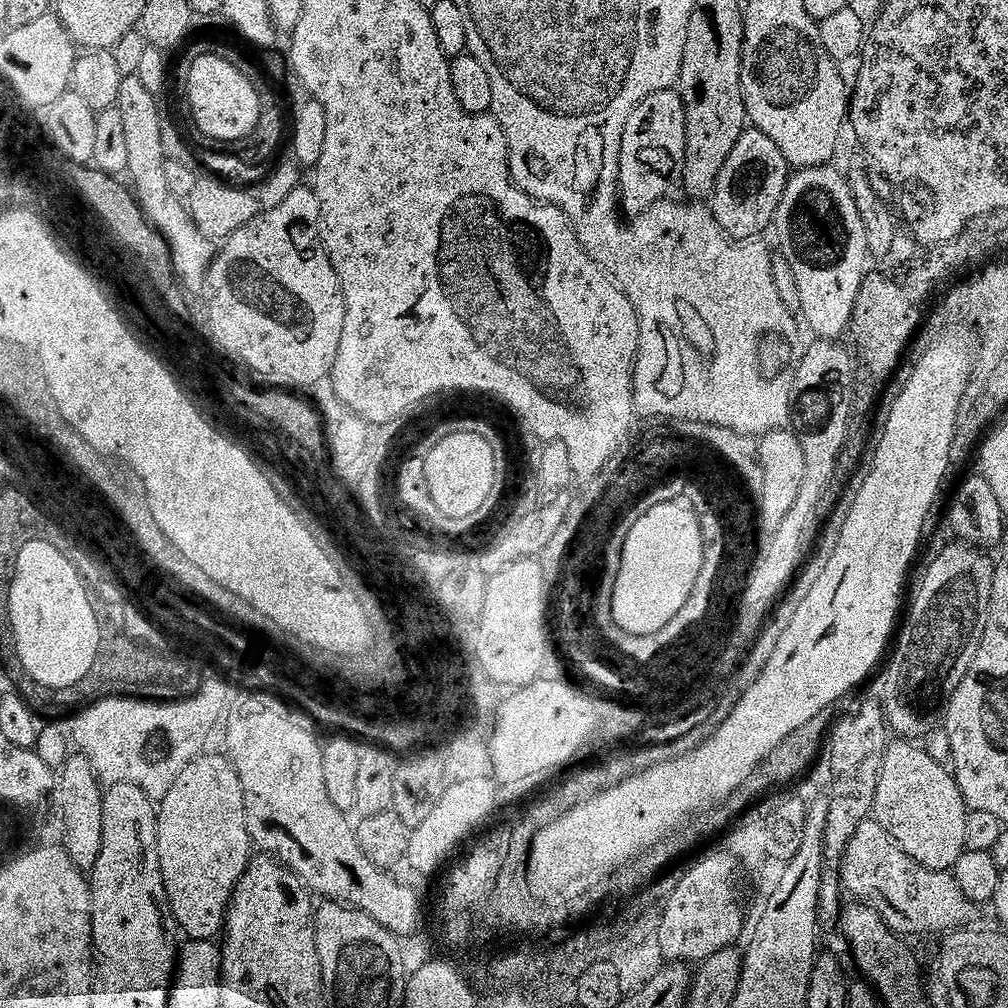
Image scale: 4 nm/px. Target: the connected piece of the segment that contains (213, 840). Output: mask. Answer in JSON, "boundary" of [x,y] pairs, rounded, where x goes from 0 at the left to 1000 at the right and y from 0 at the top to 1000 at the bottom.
{"boundary":[[[206,749],[195,750],[188,756],[188,760],[185,760],[185,764],[181,764],[181,768],[177,768],[177,776],[173,776],[169,788],[158,795],[155,812],[161,885],[166,900],[167,897],[171,900],[171,909],[176,919],[187,928],[188,934],[213,934],[219,928],[226,897],[248,856],[242,850],[242,833],[246,830],[246,820],[242,814],[242,785],[234,762],[225,749]]]}

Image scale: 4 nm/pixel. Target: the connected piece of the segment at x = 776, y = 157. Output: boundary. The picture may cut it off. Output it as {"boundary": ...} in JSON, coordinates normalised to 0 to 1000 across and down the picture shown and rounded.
{"boundary":[[[739,130],[732,137],[732,145],[724,149],[724,157],[720,157],[720,165],[716,165],[704,195],[705,213],[715,230],[730,240],[746,240],[753,230],[765,227],[774,209],[783,174],[784,164],[768,141],[755,131]]]}

